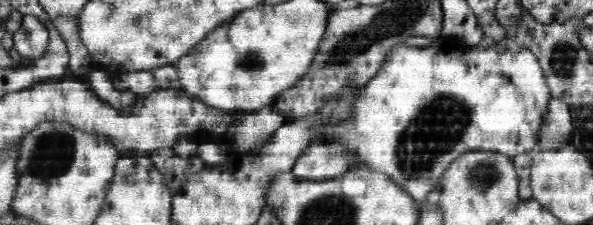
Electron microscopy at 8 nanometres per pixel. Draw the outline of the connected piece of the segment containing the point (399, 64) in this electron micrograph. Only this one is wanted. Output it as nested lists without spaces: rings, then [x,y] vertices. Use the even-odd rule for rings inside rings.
[[[506,36],[491,47],[447,40],[429,47],[409,47],[401,43],[387,54],[386,64],[361,90],[351,118],[339,122],[339,126],[327,126],[321,142],[339,142],[356,156],[355,165],[382,171],[419,206],[439,185],[449,164],[467,157],[472,150],[495,151],[510,158],[537,150],[538,130],[547,114],[547,104],[553,98],[533,52]]]

